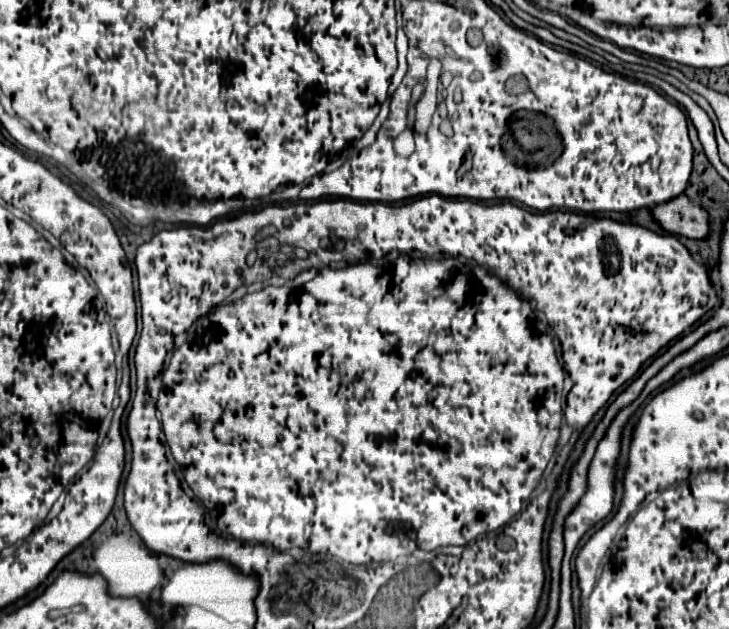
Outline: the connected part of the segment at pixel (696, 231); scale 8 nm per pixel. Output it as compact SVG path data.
M684 194L654 206L652 218L662 226L668 234L678 234L686 238L704 238L708 234L708 214L692 204Z

